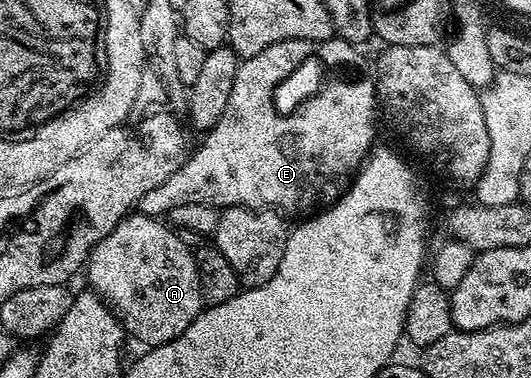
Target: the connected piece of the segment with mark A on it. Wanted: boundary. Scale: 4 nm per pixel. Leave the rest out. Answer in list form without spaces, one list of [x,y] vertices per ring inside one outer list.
[[[139,212],[129,213],[101,242],[97,242],[90,255],[90,270],[91,266],[90,289],[111,308],[125,331],[145,342],[145,347],[161,346],[182,336],[201,312],[200,281],[193,247],[184,243],[179,233],[160,218]]]

